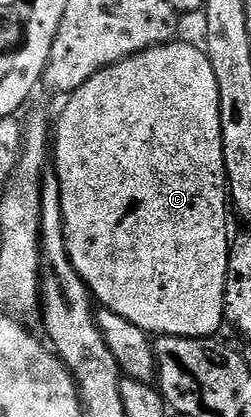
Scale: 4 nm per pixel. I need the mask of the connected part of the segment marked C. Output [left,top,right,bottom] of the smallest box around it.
[53,44,231,338]

